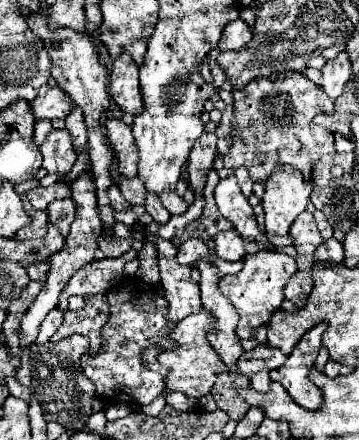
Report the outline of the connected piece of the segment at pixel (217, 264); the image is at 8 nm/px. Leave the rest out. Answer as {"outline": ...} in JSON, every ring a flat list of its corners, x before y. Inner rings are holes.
{"outline":[[213,257,213,259,211,259,211,265,217,269,219,277,225,277,225,275,231,275,231,273,241,271,241,261,237,261,237,263,229,263,229,261,223,261,223,259]]}

